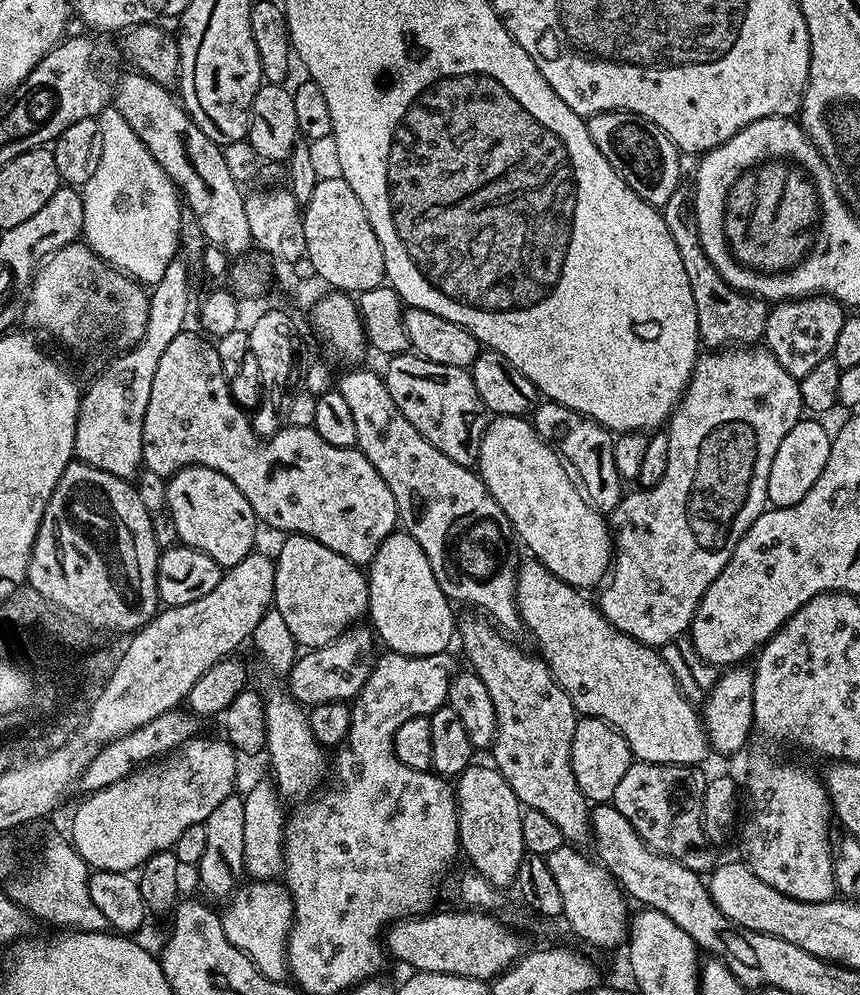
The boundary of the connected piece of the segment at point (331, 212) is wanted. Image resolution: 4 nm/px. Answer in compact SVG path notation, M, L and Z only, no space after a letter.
M333 174L317 179L314 194L310 202L302 208L306 234L306 260L312 263L311 271L323 278L327 287L347 294L359 294L383 285L384 255L382 246L370 226L370 218L366 218L366 210L362 210L362 202L358 202L358 194L350 190L348 183L339 175Z

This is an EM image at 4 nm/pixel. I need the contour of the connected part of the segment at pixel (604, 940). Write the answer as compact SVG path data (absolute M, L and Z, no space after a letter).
M567 842L558 846L558 850L550 853L546 859L550 874L554 874L554 882L562 894L563 919L568 920L573 934L581 936L596 948L616 948L619 944L621 947L630 931L630 911L629 901L616 879L604 869L603 864L592 858L587 860L580 850Z

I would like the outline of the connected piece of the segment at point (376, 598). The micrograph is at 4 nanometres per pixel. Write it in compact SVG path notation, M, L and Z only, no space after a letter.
M403 530L383 540L368 565L368 618L389 651L407 656L443 655L456 636L453 605L438 586L422 546Z

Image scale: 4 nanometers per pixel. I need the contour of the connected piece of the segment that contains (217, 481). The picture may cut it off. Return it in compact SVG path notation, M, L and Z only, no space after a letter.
M190 466L167 477L166 484L166 512L172 517L178 530L179 543L210 554L210 558L214 558L214 562L218 562L225 570L242 562L242 558L252 553L258 521L242 490L238 490L238 486L234 486L234 482L226 478L226 474L210 470L206 466Z

